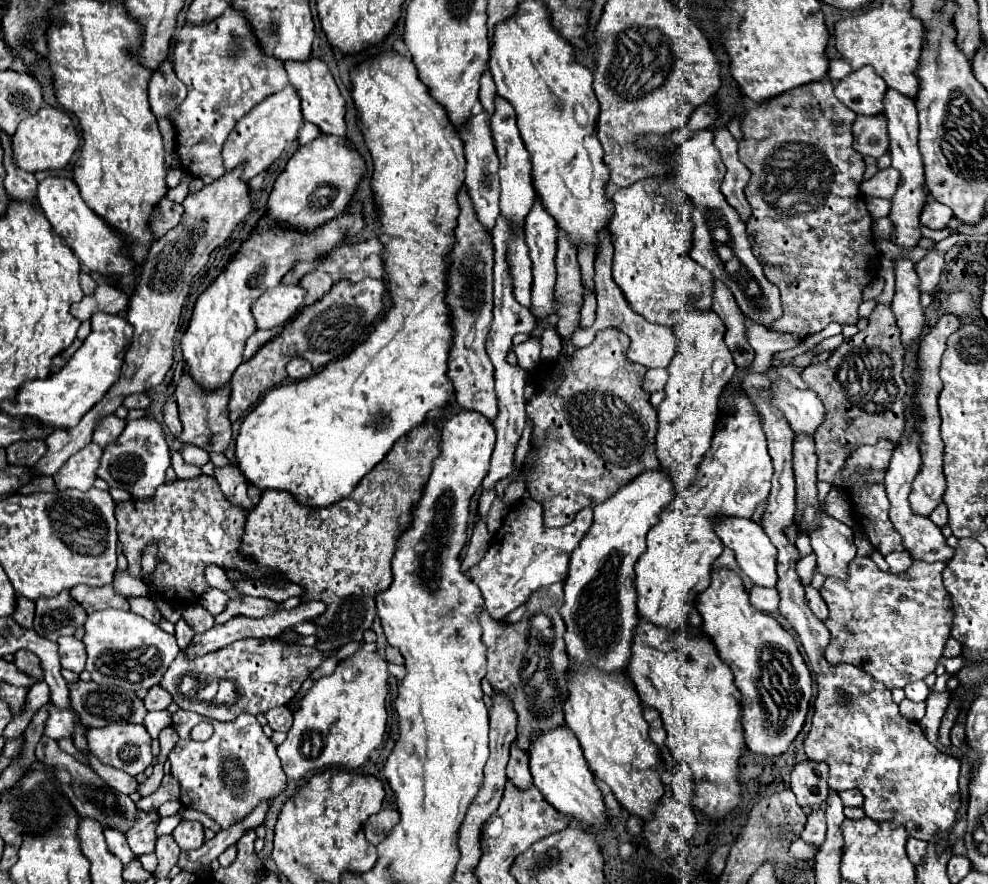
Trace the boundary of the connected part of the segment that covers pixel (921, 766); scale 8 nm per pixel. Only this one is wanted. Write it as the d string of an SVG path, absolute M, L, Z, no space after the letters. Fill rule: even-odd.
M715 282L715 298L713 298L713 312L719 314L719 318L725 324L725 344L733 354L735 366L741 372L741 384L743 388L751 394L753 402L757 404L761 418L763 418L763 430L767 434L767 446L769 446L769 456L773 458L773 466L775 466L775 474L773 474L773 488L769 494L769 506L767 506L767 514L763 514L763 528L765 534L771 538L771 542L775 544L775 548L779 550L777 556L777 590L781 594L781 602L779 602L779 612L787 618L787 622L797 630L801 644L809 656L809 662L817 674L817 700L815 700L815 714L813 714L813 726L809 736L805 738L803 746L805 752L811 760L819 760L819 762L827 762L829 764L829 788L835 792L841 792L845 788L859 788L865 796L863 802L863 810L867 814L867 810L877 810L881 818L891 820L895 824L905 824L907 832L911 838L917 840L925 840L931 842L935 836L939 836L941 840L937 842L935 852L943 854L949 848L949 832L951 826L955 824L955 814L961 802L959 796L959 788L957 788L957 778L959 778L959 760L941 754L933 744L927 742L923 730L919 728L917 722L905 720L899 714L899 706L893 702L891 692L881 684L875 682L869 674L863 674L863 670L859 670L857 666L831 666L825 658L823 658L823 650L829 642L829 630L825 628L825 624L821 620L817 620L809 606L805 604L805 592L803 586L799 584L799 576L795 572L795 562L797 562L797 548L791 546L783 534L783 528L793 524L793 514L795 514L795 480L793 480L793 464L791 464L791 452L793 452L793 430L789 428L787 418L783 416L783 412L771 404L771 382L765 374L757 374L757 372L747 372L753 364L755 352L751 348L751 344L747 342L745 336L745 318L733 298L733 294L727 290L727 286L723 286L721 282Z

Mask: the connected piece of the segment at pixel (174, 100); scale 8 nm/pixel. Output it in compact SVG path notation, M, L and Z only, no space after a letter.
M165 62L157 74L151 76L149 82L149 104L157 118L167 118L169 112L173 112L179 102L187 96L185 84L175 76L173 66Z

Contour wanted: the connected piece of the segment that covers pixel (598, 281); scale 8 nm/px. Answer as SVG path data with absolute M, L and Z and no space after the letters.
M607 232L601 234L601 246L599 252L595 256L595 294L597 294L597 312L595 312L595 324L588 329L578 329L574 332L570 344L576 348L582 348L593 341L595 334L603 330L603 328L617 328L623 334L629 336L631 344L629 344L629 352L627 358L631 362L639 362L645 368L667 368L671 358L675 356L675 336L673 330L667 326L659 326L659 324L651 324L647 322L643 316L635 314L629 306L627 300L623 298L623 292L619 290L619 286L615 286L613 278L611 278L611 258L613 258L613 246L611 246L611 238Z

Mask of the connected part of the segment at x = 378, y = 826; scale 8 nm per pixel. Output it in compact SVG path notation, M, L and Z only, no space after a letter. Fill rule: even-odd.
M381 810L379 814L373 814L367 818L367 822L363 824L363 832L367 842L371 842L373 846L379 844L391 830L393 826L399 824L399 812L397 810Z

